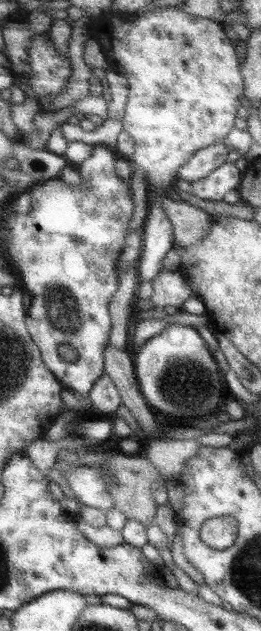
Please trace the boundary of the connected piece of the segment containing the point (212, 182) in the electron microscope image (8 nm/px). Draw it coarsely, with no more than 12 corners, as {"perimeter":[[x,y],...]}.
{"perimeter":[[235,163],[192,181],[192,194],[220,201],[241,183]]}

